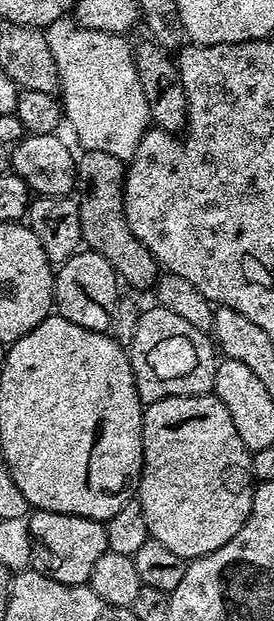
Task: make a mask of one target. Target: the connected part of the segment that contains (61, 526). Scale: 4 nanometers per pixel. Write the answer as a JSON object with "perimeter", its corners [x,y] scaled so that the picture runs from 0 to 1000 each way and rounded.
{"perimeter":[[[117,823],[95,833],[113,862],[113,899],[124,913],[226,940],[314,942],[339,924],[339,910],[369,892],[398,887],[391,852],[365,839],[219,824]]]}

